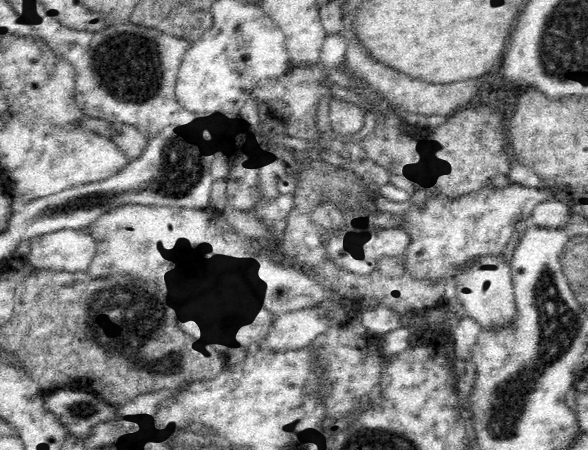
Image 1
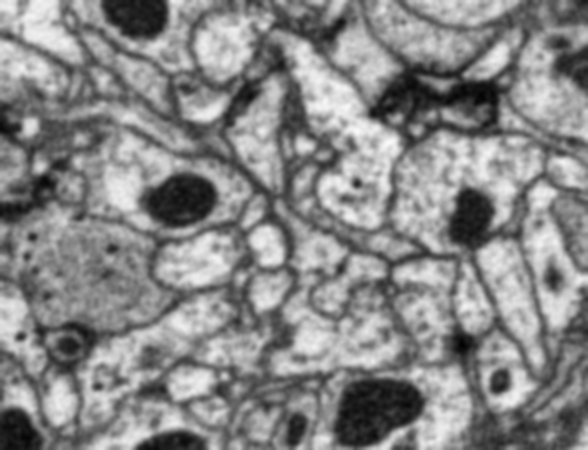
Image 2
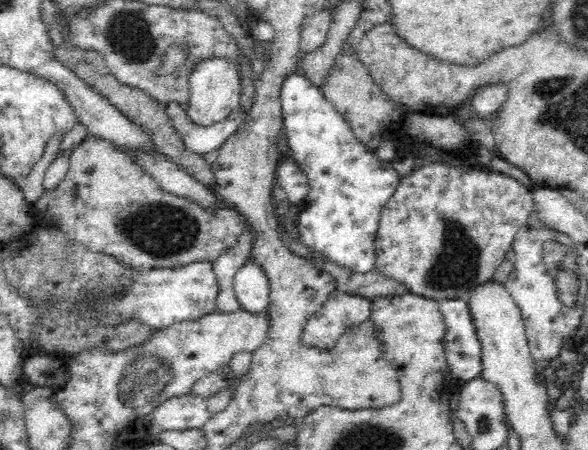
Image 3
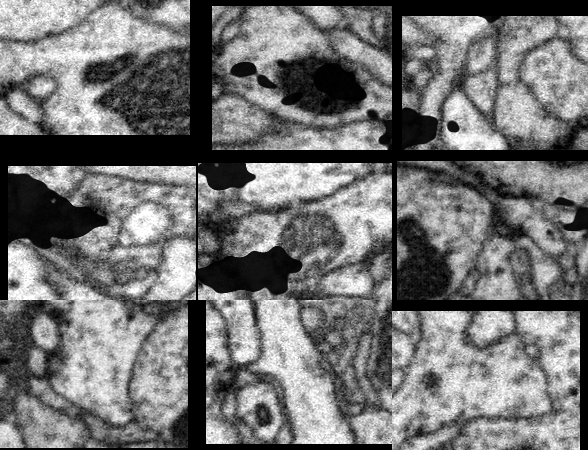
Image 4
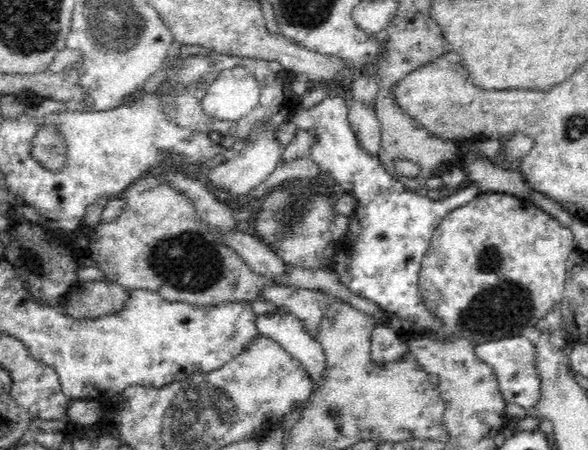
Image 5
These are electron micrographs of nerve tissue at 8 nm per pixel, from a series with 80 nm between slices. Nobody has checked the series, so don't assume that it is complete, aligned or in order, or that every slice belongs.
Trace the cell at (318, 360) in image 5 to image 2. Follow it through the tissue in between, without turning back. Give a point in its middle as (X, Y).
(270, 243)

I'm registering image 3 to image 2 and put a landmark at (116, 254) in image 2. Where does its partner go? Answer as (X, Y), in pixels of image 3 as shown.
(104, 285)

